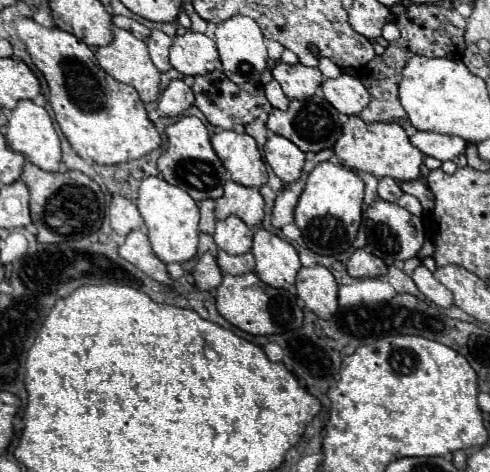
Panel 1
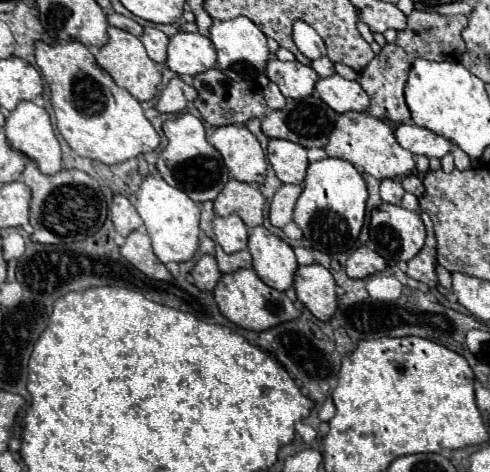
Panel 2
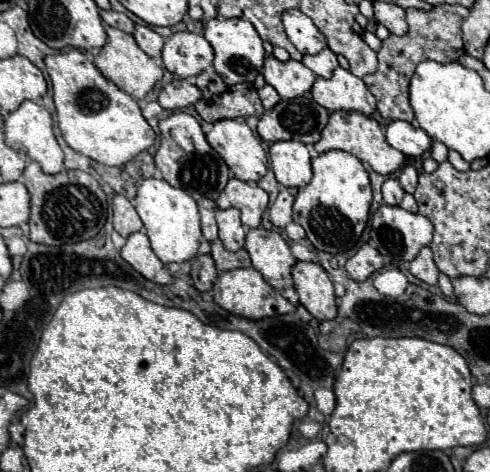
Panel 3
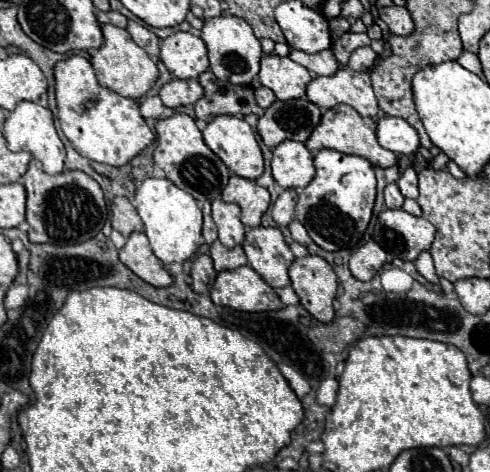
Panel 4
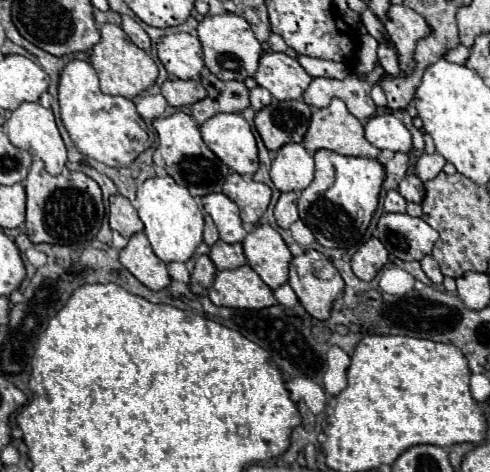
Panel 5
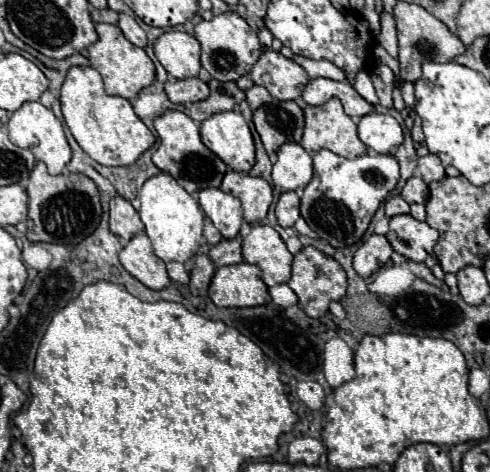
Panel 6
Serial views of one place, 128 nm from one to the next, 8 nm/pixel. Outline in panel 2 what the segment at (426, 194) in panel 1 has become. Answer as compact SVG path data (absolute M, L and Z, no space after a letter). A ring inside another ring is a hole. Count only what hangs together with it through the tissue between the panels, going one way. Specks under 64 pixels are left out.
M406 176L402 178L402 186L406 192L412 192L416 198L422 198L424 196L424 184L418 176Z

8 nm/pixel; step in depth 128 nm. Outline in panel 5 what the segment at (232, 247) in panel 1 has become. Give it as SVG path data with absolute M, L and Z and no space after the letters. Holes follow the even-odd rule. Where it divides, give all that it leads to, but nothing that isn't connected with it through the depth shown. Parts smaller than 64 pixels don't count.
M208 194L202 198L204 210L212 216L218 232L220 232L220 240L234 244L234 242L242 242L246 236L246 230L242 226L240 214L238 214L238 206L224 194Z

